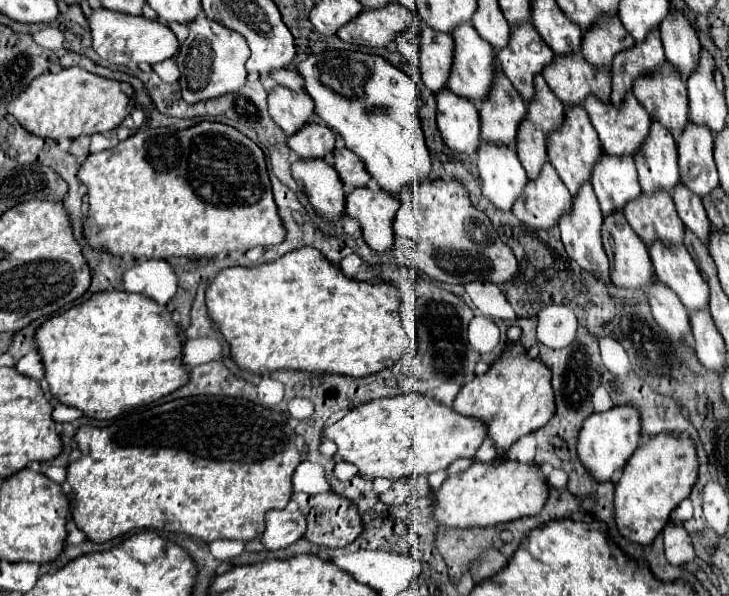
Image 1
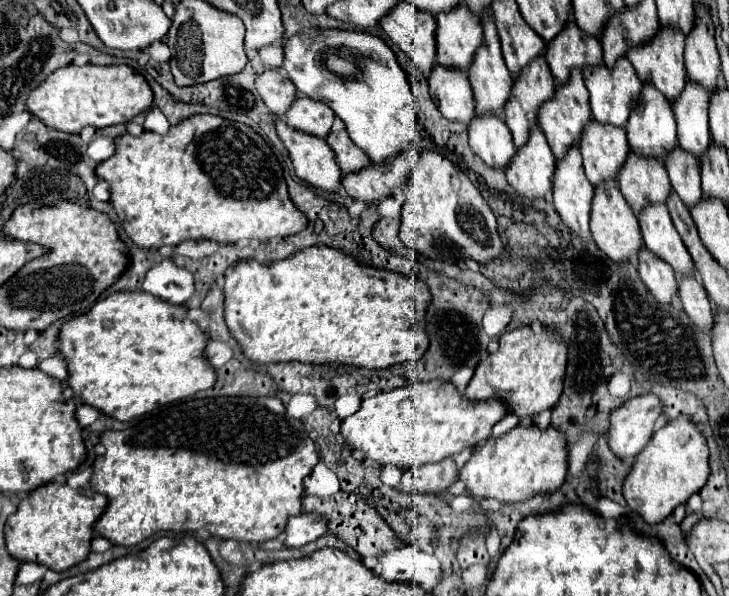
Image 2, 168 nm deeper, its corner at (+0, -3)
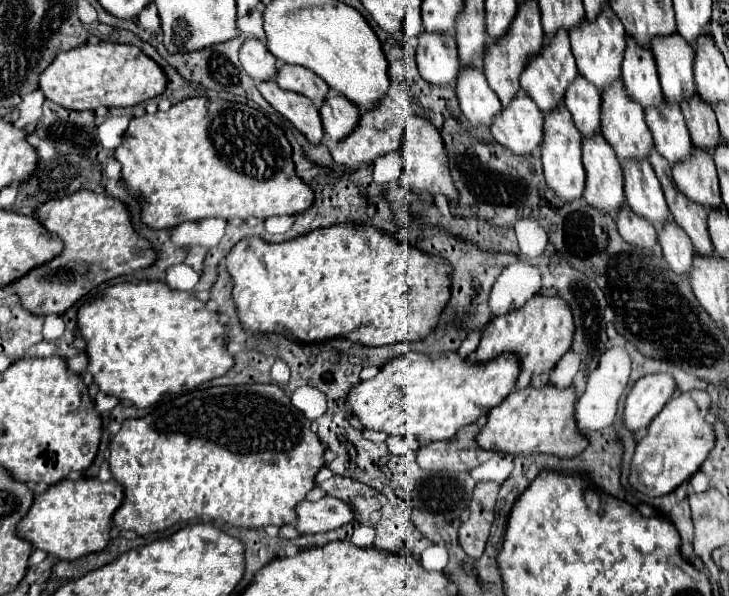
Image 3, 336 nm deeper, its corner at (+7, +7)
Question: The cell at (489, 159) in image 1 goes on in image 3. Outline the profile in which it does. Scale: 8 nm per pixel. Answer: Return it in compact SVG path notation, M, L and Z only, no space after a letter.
M461 66L455 90L461 110L471 124L491 124L493 116L501 110L501 102L489 88L481 68Z

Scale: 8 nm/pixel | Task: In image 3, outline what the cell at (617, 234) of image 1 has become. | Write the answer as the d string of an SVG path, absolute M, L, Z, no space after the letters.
M593 134L583 138L581 152L587 172L587 186L583 192L585 200L615 218L617 210L623 206L625 196L623 170L613 152L613 146L601 134Z

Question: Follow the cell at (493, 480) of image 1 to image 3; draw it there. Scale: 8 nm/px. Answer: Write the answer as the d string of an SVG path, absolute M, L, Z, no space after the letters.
M549 382L531 384L527 388L511 392L499 406L489 412L489 420L483 426L477 442L481 448L497 450L503 454L555 454L555 456L575 456L583 452L589 444L587 436L581 434L575 422L575 388L557 388Z

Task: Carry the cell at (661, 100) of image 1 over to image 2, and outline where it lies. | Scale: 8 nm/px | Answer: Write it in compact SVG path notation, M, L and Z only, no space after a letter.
M660 28L656 44L652 44L652 48L644 48L644 52L632 52L628 60L632 62L638 78L644 84L658 88L672 104L686 86L682 52L684 36L676 36L676 32L664 32L664 28Z

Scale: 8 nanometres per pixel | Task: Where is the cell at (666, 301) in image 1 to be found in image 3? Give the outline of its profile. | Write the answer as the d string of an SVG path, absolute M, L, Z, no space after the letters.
M627 202L621 206L617 214L617 230L629 244L635 244L639 248L649 250L657 244L657 230L653 228L653 224L629 210Z

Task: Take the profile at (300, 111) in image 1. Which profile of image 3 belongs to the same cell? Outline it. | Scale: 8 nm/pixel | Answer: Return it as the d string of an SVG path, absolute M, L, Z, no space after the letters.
M245 38L239 48L239 60L247 74L255 80L273 80L277 74L277 58L257 38Z

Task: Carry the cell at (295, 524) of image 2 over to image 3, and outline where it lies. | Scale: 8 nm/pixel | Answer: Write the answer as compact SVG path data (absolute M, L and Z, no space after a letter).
M325 496L317 502L301 502L297 506L297 530L301 534L317 534L341 528L355 520L353 508L333 496Z

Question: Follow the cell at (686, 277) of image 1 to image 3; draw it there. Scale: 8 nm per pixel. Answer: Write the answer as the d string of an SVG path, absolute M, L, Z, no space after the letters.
M631 158L623 160L621 166L625 178L625 198L631 210L659 228L671 218L671 214L651 164L645 158Z

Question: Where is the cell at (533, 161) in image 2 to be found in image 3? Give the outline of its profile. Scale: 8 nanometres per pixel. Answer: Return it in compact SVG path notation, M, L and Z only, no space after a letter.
M519 88L513 100L493 118L491 134L515 154L539 154L543 114L523 88Z

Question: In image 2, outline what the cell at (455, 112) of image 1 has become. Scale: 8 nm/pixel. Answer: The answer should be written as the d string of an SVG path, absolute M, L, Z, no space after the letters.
M436 66L436 72L432 72L428 84L430 96L444 118L464 126L474 120L474 96L464 72L444 72L444 68Z

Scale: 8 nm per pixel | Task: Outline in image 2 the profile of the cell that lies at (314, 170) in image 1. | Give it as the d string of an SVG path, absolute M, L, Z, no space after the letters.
M276 118L276 130L290 154L294 172L302 182L308 182L312 188L320 188L324 192L340 192L342 172L326 140L292 132L292 128L288 128L280 118Z

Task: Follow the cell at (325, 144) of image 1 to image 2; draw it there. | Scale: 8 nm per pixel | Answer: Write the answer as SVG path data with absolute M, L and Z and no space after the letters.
M298 96L296 104L286 112L286 124L290 128L316 138L326 138L330 134L332 120L332 110L326 108L326 104L312 102L306 96Z

